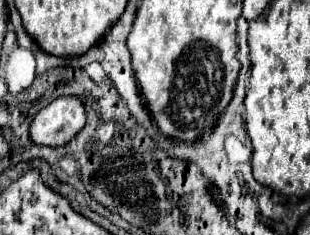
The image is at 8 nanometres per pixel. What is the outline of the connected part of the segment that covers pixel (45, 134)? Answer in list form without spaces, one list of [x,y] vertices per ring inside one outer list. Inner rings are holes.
[[[61,96],[35,114],[29,136],[43,146],[63,146],[85,126],[85,106],[77,96]]]

